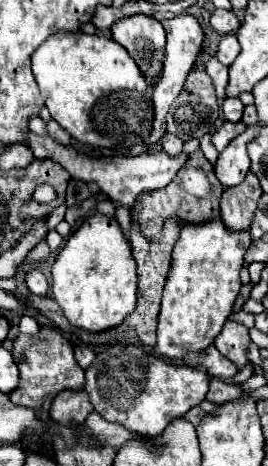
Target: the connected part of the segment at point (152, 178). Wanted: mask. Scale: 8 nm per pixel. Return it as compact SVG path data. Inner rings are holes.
M28 135L28 147L36 155L36 159L54 159L74 179L80 179L80 181L86 181L86 183L94 181L100 187L100 191L108 193L108 197L112 201L116 201L118 205L122 205L126 209L132 209L134 199L144 189L166 187L174 179L178 169L188 159L186 153L180 153L180 155L172 157L172 155L168 155L164 151L158 151L158 153L152 153L152 155L150 153L140 153L136 157L124 157L124 155L116 155L116 157L90 157L90 155L84 155L84 153L76 151L70 145L66 147L66 145L60 145L56 141L52 141L50 137L40 137L40 135Z

